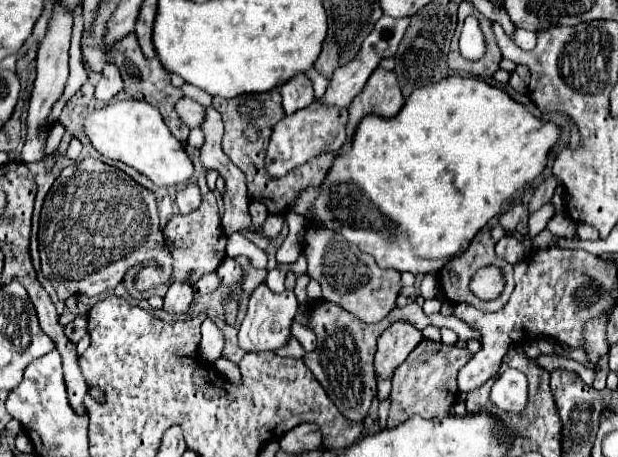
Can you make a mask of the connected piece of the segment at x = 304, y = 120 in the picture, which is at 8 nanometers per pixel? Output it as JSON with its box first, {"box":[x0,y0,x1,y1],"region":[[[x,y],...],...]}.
{"box":[265,103,347,179],"region":[[[311,103],[311,107],[283,117],[273,127],[273,135],[271,135],[271,141],[267,147],[267,155],[265,155],[267,175],[279,179],[279,177],[287,175],[291,169],[317,157],[319,153],[339,151],[343,147],[343,143],[347,141],[345,123],[347,123],[347,109],[327,107],[327,105],[319,105],[319,103]]]}

